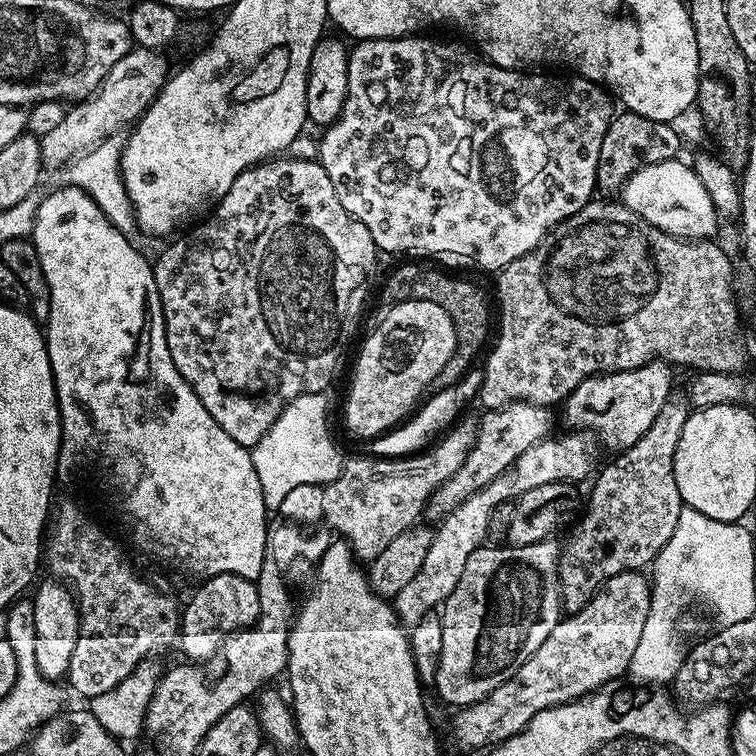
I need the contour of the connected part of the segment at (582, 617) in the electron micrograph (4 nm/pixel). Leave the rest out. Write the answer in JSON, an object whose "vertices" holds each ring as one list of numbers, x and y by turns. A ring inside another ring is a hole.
{"vertices":[[643,571,623,572,606,581,599,590,582,606,582,610,565,615,550,630,550,638,522,662,518,674,514,674,498,690,490,690,486,698,473,704,463,705,460,712,452,720,452,740,464,752,480,752,491,750,498,744,514,738,527,726,536,714,542,710,568,704,571,700,580,700,592,692,611,685,621,675,627,673,630,662,634,658,634,650,642,635,642,626,646,626,646,618,650,614,652,585]]}

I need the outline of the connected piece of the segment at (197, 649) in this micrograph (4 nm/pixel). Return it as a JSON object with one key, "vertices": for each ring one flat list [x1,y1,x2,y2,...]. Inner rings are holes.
{"vertices":[[218,574,209,576,204,584,188,600,188,605,183,605,180,617,180,630,178,633,178,648,185,652,187,659,192,662,207,662,216,655,220,643,232,632,239,632,242,628,250,628,260,613,260,599,258,590,253,581,242,578,238,574]]}

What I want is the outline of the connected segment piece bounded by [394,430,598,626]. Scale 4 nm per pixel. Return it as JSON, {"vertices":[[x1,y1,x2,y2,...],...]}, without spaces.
{"vertices":[[572,430,567,434,569,436,558,436,554,440,545,438,530,446,530,450,526,450,526,454,519,456,506,471,498,474,494,482,470,494,466,502,462,502,450,515,439,521,437,528,440,529,436,536,434,532,429,539,422,568,418,570,418,574,414,574,414,578,410,578,410,582,406,582,406,587,394,598,399,623,405,626,416,624,427,612,439,609,444,600,450,598,454,586,458,586,458,578,462,578,462,570,466,570,466,558,470,558,470,554,474,554,474,550,485,543,488,519,495,514,499,504,507,505,515,501,522,494,526,494,526,490,534,490,534,486,584,480,597,471,596,437,583,430]]}

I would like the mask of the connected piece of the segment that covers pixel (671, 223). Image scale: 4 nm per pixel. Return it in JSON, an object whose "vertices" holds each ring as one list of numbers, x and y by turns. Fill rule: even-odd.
{"vertices":[[677,158,639,168,623,186,622,203,634,214,646,218,650,226,658,226,658,230,666,230,666,234,680,236,683,240,707,240,717,235,715,233,716,223,718,223,716,207,714,202,710,202,710,194,706,194,706,186,702,186,696,171,682,161,683,159]]}

